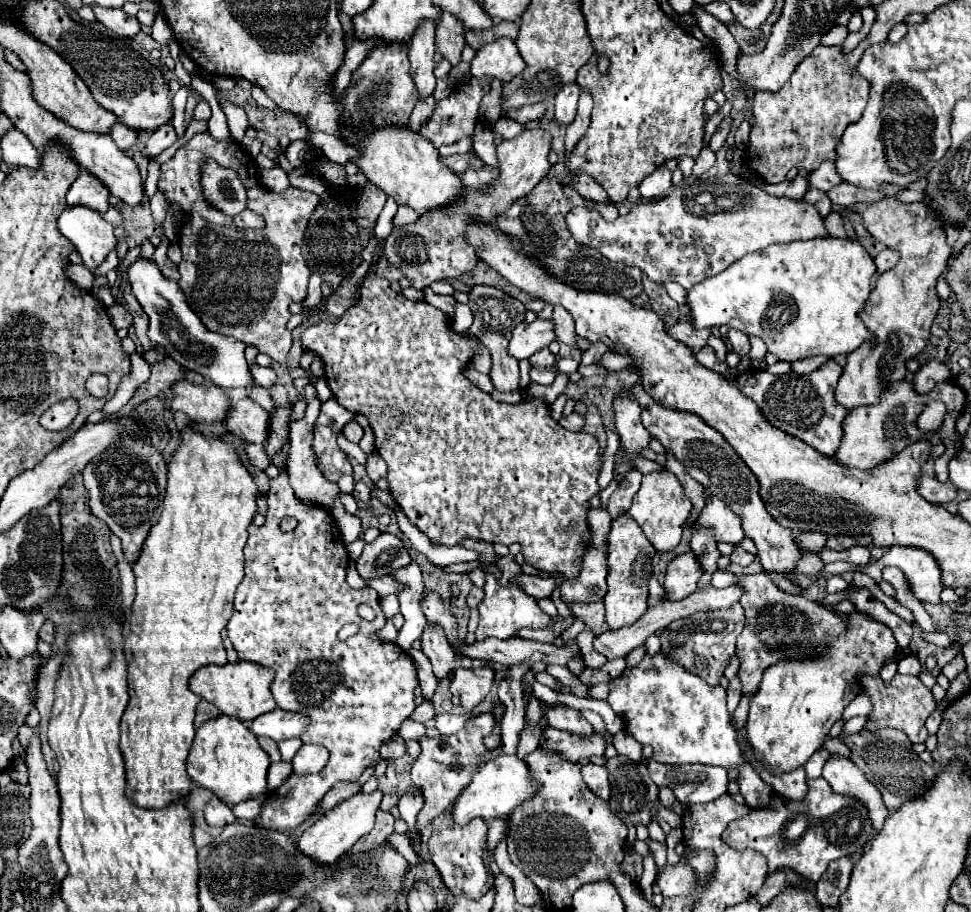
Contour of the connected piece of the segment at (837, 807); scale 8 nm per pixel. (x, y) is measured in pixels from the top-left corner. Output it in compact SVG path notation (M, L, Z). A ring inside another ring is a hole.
M809 779L807 783L809 791L801 801L771 795L771 803L767 807L751 809L745 817L731 821L727 831L723 833L727 845L739 851L743 851L743 847L759 851L769 863L769 873L777 871L779 867L789 867L813 883L817 883L825 873L829 861L851 855L859 847L865 847L873 833L867 807L853 797L835 793L825 779ZM799 815L805 817L805 833L799 839L789 841L785 831L789 823L793 823Z

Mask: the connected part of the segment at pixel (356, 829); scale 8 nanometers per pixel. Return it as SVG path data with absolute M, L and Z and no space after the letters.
M373 791L369 795L365 793L357 793L355 797L343 801L341 805L337 805L333 811L323 813L297 841L297 849L303 851L303 855L307 855L309 859L313 859L319 865L333 865L337 863L345 851L349 851L361 837L365 837L373 823L375 823L375 811L379 809L379 803L383 799L381 791Z

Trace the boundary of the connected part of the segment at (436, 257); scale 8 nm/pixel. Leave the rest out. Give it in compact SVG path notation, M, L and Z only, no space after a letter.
M531 129L523 131L513 139L501 141L497 147L499 157L499 179L485 189L485 193L475 193L471 189L463 191L463 197L443 211L425 211L421 219L413 225L405 225L399 229L393 229L385 243L385 257L391 265L399 267L401 273L409 279L411 287L425 289L433 281L445 281L455 279L463 273L469 273L479 257L471 245L465 243L465 227L473 219L483 219L485 223L495 223L495 211L501 211L507 207L507 203L513 203L519 197L529 195L529 191L549 173L551 165L547 161L547 155L551 151L551 135L545 129Z

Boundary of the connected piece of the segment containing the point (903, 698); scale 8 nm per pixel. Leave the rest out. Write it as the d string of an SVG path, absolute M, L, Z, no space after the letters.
M895 675L891 683L883 683L881 677L863 677L861 679L861 693L871 695L873 699L873 711L871 711L871 721L865 725L869 731L877 731L883 727L899 729L903 731L913 743L925 743L927 739L927 729L925 729L925 719L935 711L935 699L931 691L911 675Z

